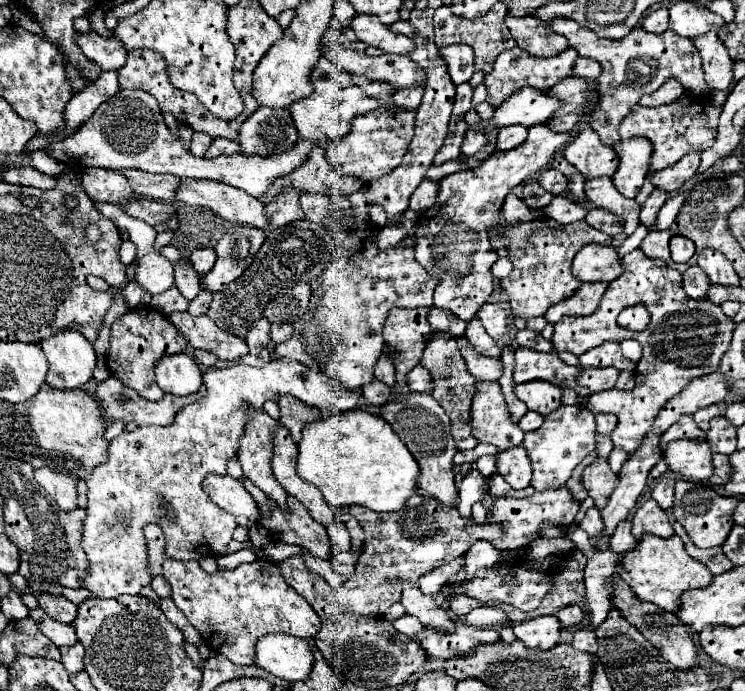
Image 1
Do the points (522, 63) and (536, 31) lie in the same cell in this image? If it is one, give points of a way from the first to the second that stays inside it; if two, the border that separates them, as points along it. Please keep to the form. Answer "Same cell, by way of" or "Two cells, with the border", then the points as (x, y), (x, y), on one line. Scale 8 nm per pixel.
Two cells, with the border (516, 46), (519, 46), (521, 47), (521, 49), (524, 49), (528, 54), (530, 54), (530, 56), (544, 58), (556, 57), (570, 46)

